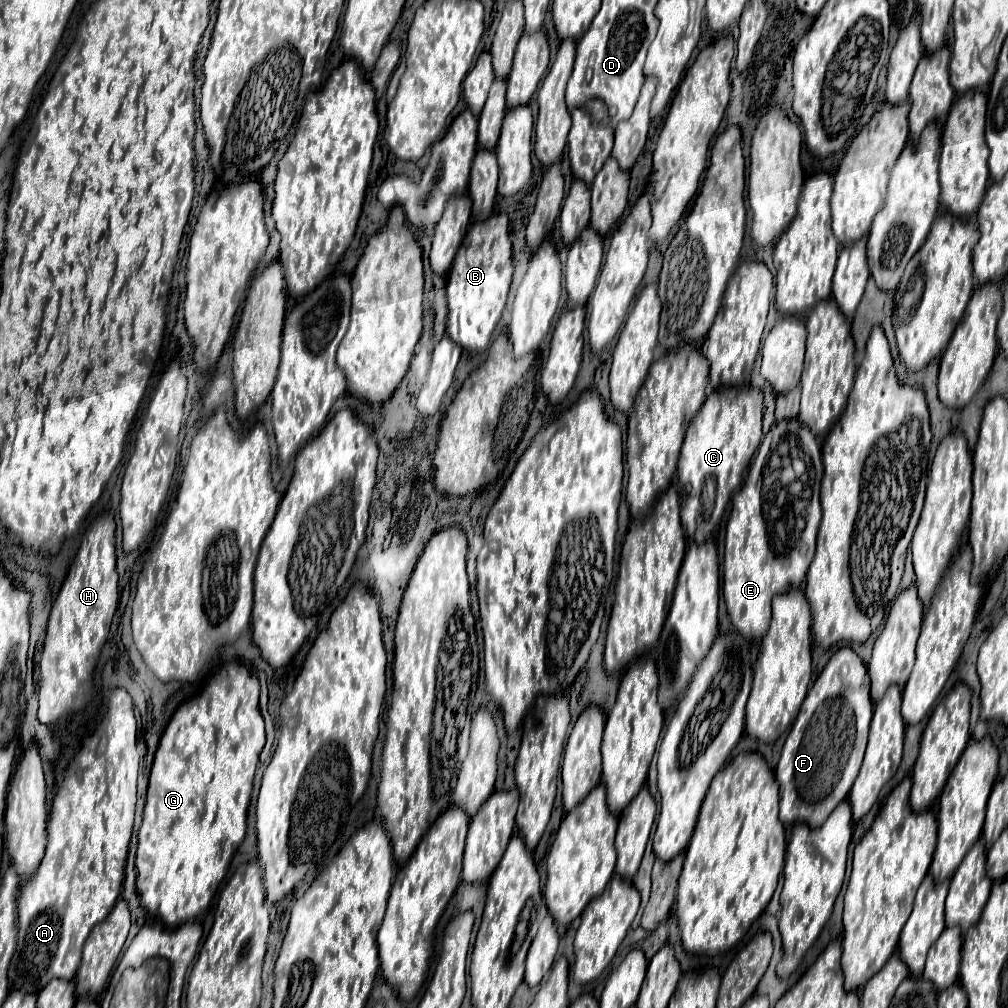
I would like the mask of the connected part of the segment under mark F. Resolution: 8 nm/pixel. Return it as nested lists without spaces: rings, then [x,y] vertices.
[[[849,647],[839,649],[809,689],[775,771],[779,783],[779,819],[785,825],[803,821],[811,829],[821,827],[831,811],[849,795],[864,758],[873,705],[870,678],[861,657]]]

